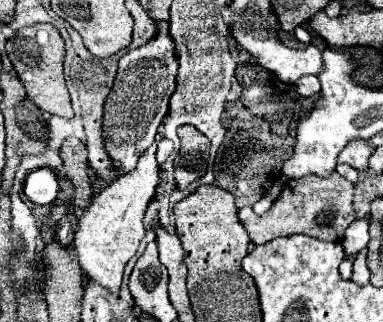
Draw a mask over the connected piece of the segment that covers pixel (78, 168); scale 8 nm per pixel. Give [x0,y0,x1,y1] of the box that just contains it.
[60,138,92,208]

